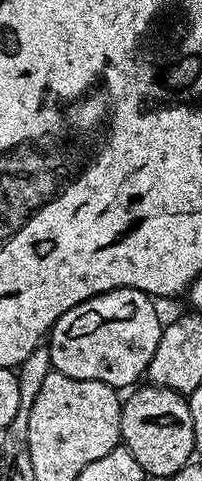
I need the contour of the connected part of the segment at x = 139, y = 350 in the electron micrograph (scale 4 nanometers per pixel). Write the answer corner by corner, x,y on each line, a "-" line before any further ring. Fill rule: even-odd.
116,288
84,300
76,308
64,312
64,316
56,319
50,327
48,335
51,367
57,373
76,380
96,380
115,388
133,387
139,381
137,378
145,375
152,356
156,356
156,344
160,344
162,339
164,318
158,315
154,305
156,302
151,295
136,288

